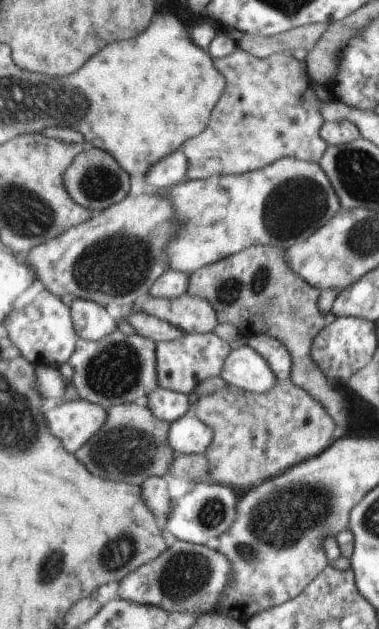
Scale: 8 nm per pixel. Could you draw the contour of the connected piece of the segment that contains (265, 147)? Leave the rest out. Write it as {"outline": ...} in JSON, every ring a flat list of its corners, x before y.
{"outline":[[238,46,229,56,215,60,215,66,225,75,226,89,219,99,218,105,214,108,210,125,201,134,190,138,181,148,189,161,186,176,187,180,194,181,195,179,204,179,213,175,240,175,253,172,254,170,265,168,271,161,281,160,283,157,291,157,301,161,311,161,312,163,316,163,323,158,323,152,327,149,327,144,323,142,323,139,319,136,319,130,321,130,322,122,327,122,328,120,321,118,321,112,319,112,316,106,317,96,315,96,315,92,313,92,313,82,310,79,305,80,305,78,303,78,303,76,307,76,307,74,303,74,299,69,298,63,295,62,295,60,299,61,299,58,300,56,293,54,293,52,289,54,289,52,285,50,276,49,267,58,262,59]]}

